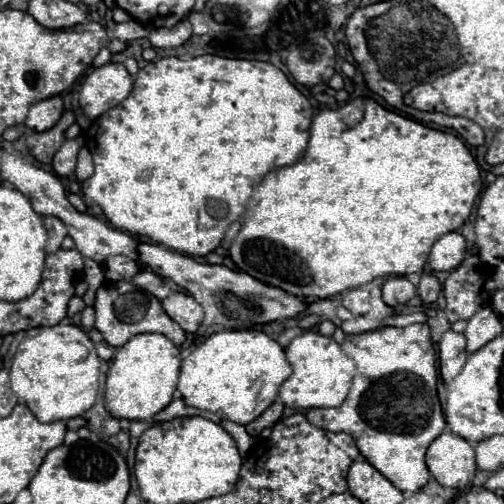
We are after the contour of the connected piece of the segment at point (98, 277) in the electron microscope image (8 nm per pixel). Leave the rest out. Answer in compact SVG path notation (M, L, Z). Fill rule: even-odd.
M85 259L85 281L89 283L89 287L95 291L103 283L103 279L105 279L103 265L95 263L91 259Z

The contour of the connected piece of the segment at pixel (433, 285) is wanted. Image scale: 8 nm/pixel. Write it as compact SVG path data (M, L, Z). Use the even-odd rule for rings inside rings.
M423 275L419 285L417 285L417 293L419 293L423 303L433 303L441 295L439 279L435 275Z

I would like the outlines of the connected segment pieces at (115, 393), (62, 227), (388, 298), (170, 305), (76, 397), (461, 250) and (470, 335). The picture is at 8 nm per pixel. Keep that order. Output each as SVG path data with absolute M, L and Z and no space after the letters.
M139 333L131 337L123 347L117 349L107 375L107 407L113 417L121 419L147 419L165 409L173 391L177 389L177 379L181 371L179 347L161 333Z
M45 215L45 217L43 217L43 223L45 223L47 231L49 231L47 253L53 253L53 251L57 251L57 249L61 247L63 237L67 235L67 225L65 225L59 217L55 217L55 215Z
M389 277L381 285L381 291L383 291L383 301L393 307L397 303L407 303L415 295L415 285L405 277Z
M173 293L163 301L163 309L167 315L185 331L195 333L199 323L203 321L203 307L185 293Z
M71 323L29 329L11 365L11 389L41 423L79 417L95 405L101 359L89 335Z
M445 233L435 241L429 253L429 263L433 271L451 271L455 269L467 253L467 243L459 233Z
M483 307L467 321L463 333L467 337L467 353L473 353L503 333L503 321L491 307Z

